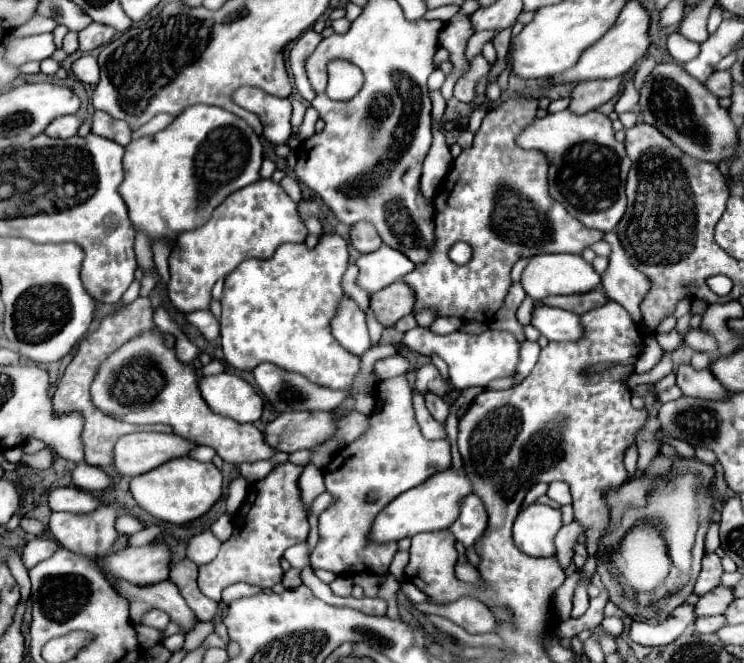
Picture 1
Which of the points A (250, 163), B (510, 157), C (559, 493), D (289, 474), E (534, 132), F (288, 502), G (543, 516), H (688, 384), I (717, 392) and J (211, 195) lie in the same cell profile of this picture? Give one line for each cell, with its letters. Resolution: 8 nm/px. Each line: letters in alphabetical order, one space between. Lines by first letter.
A J
B
C
D F
E
G
H I

